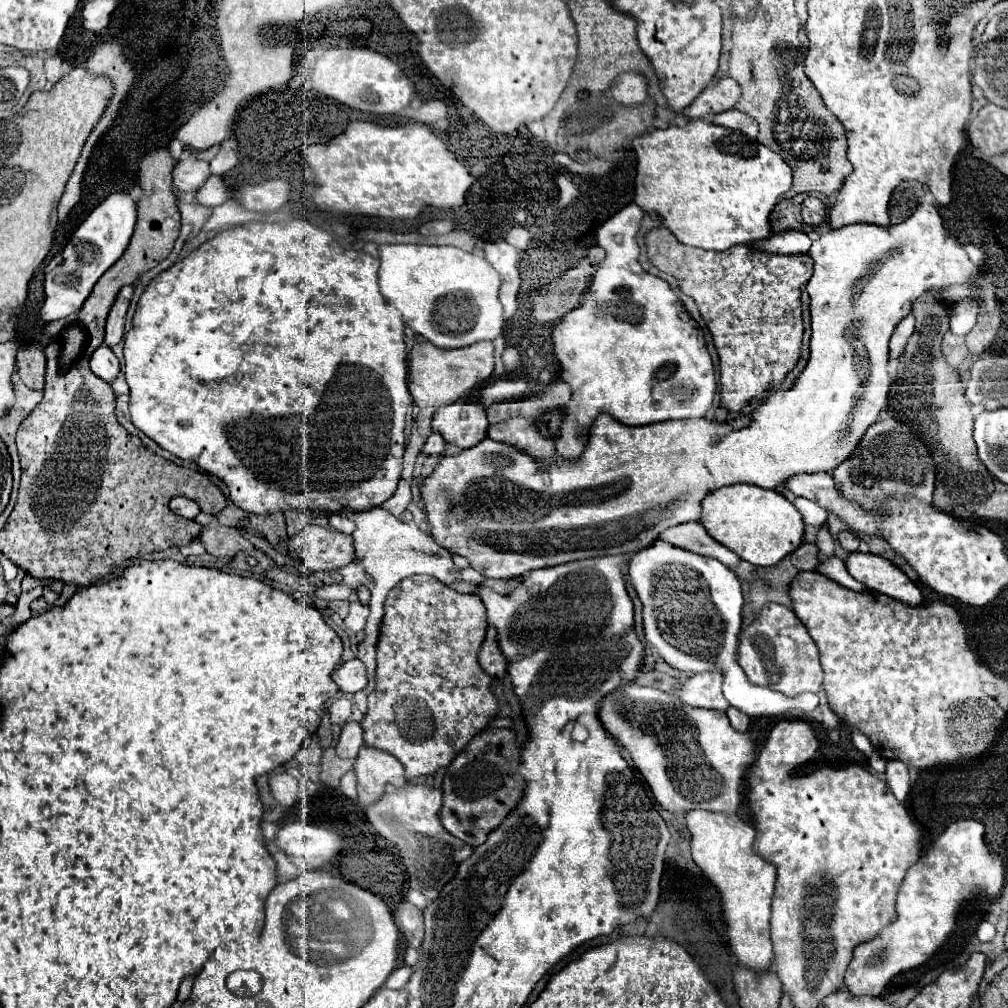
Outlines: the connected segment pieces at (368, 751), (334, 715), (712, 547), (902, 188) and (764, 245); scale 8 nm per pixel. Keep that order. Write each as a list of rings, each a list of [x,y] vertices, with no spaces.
[[[362,747],[356,755],[356,763],[352,767],[358,779],[358,801],[362,805],[374,803],[380,793],[384,793],[384,785],[392,783],[396,787],[406,785],[404,767],[396,757],[386,751],[374,747]]]
[[[336,699],[336,701],[328,707],[328,713],[330,713],[330,723],[344,725],[344,723],[350,719],[352,703],[350,703],[348,699]]]
[[[688,521],[688,523],[682,523],[682,525],[676,525],[676,527],[670,527],[666,529],[664,533],[658,535],[660,541],[666,541],[670,545],[676,545],[680,549],[686,549],[686,551],[692,551],[692,553],[698,553],[698,555],[706,555],[706,557],[714,557],[718,559],[720,563],[728,565],[728,567],[734,567],[738,565],[738,557],[736,553],[732,553],[728,547],[716,543],[708,531],[704,529],[704,525],[700,521]]]
[[[904,181],[902,185],[898,185],[890,197],[890,209],[888,209],[890,223],[896,225],[908,219],[914,213],[914,209],[920,205],[922,195],[924,195],[922,183]]]
[[[784,231],[772,235],[768,241],[758,241],[756,249],[764,249],[766,253],[782,253],[782,255],[796,255],[808,253],[812,241],[806,233],[800,231]]]

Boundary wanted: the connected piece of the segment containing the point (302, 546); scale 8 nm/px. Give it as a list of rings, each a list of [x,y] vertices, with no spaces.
[[[308,525],[300,535],[286,541],[292,557],[298,557],[310,571],[332,571],[348,565],[354,559],[352,537]]]

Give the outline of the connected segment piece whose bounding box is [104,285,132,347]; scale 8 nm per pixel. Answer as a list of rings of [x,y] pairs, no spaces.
[[[126,285],[126,287],[120,289],[120,293],[116,297],[116,303],[112,305],[108,321],[106,321],[106,339],[104,339],[104,343],[108,347],[118,345],[124,337],[124,321],[126,321],[126,311],[128,311],[130,299],[132,299],[132,287]]]

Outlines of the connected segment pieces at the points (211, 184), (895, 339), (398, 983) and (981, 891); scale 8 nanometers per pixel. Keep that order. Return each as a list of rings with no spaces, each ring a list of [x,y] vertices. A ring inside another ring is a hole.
[[[212,175],[200,189],[198,189],[198,203],[206,207],[222,205],[226,199],[232,197],[232,191],[224,185],[222,177]]]
[[[910,313],[896,325],[896,329],[890,337],[890,359],[898,359],[904,353],[904,347],[912,333],[914,333],[914,315]]]
[[[398,967],[396,971],[392,971],[390,973],[390,977],[388,977],[388,981],[386,981],[386,987],[388,989],[404,989],[406,987],[406,983],[408,983],[408,979],[410,979],[410,975],[412,975],[412,969],[410,967]]]
[[[960,819],[948,825],[948,829],[934,841],[934,845],[918,859],[916,865],[912,865],[906,871],[906,877],[898,889],[896,897],[896,919],[886,925],[874,939],[860,943],[854,949],[854,957],[850,961],[850,967],[844,975],[844,982],[850,992],[856,996],[870,995],[880,996],[888,983],[896,975],[908,969],[914,969],[922,963],[926,963],[952,935],[956,929],[956,919],[960,909],[974,897],[982,895],[986,899],[994,899],[1000,895],[1004,887],[1004,865],[1002,857],[992,853],[984,843],[984,825],[974,819]]]

